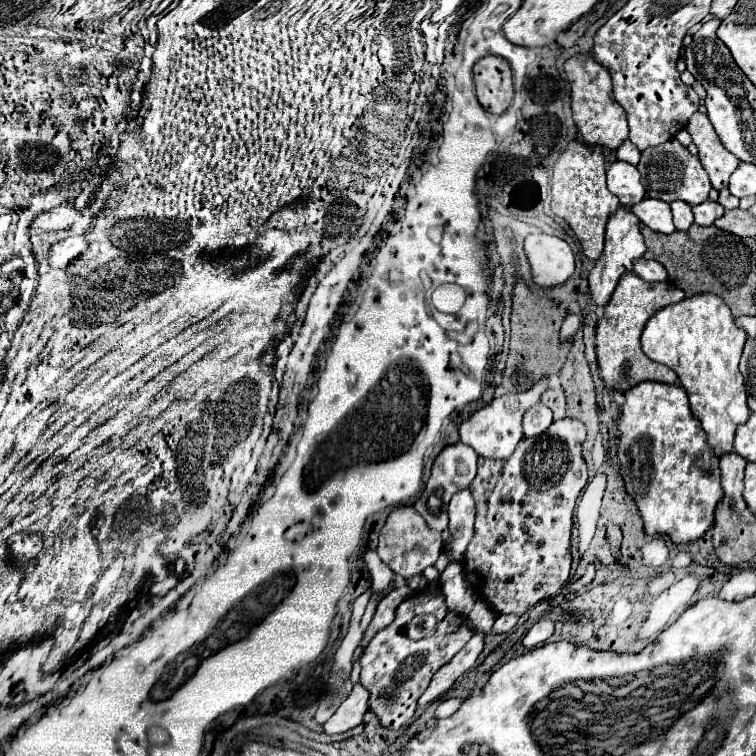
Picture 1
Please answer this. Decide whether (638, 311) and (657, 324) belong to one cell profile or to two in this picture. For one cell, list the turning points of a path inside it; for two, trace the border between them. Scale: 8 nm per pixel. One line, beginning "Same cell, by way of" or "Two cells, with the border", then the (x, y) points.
Two cells, with the border (678, 383), (679, 379), (675, 371), (661, 363), (652, 361), (642, 351), (641, 336), (648, 319), (656, 311), (668, 305), (679, 303), (685, 298)

